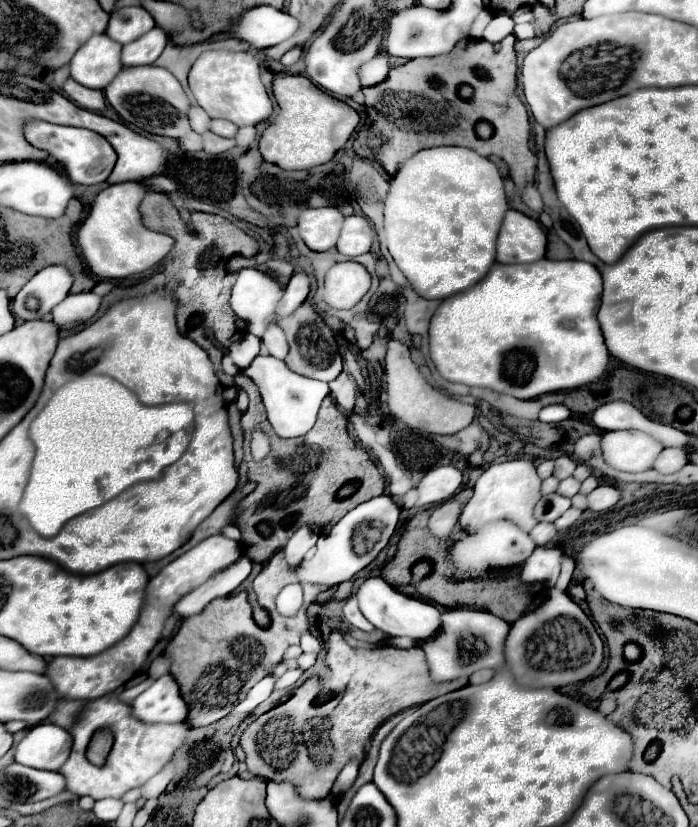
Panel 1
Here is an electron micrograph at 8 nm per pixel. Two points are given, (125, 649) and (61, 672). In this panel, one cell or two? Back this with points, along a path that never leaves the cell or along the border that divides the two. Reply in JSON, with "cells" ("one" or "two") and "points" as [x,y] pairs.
{"cells":"one","points":[[93,664]]}

